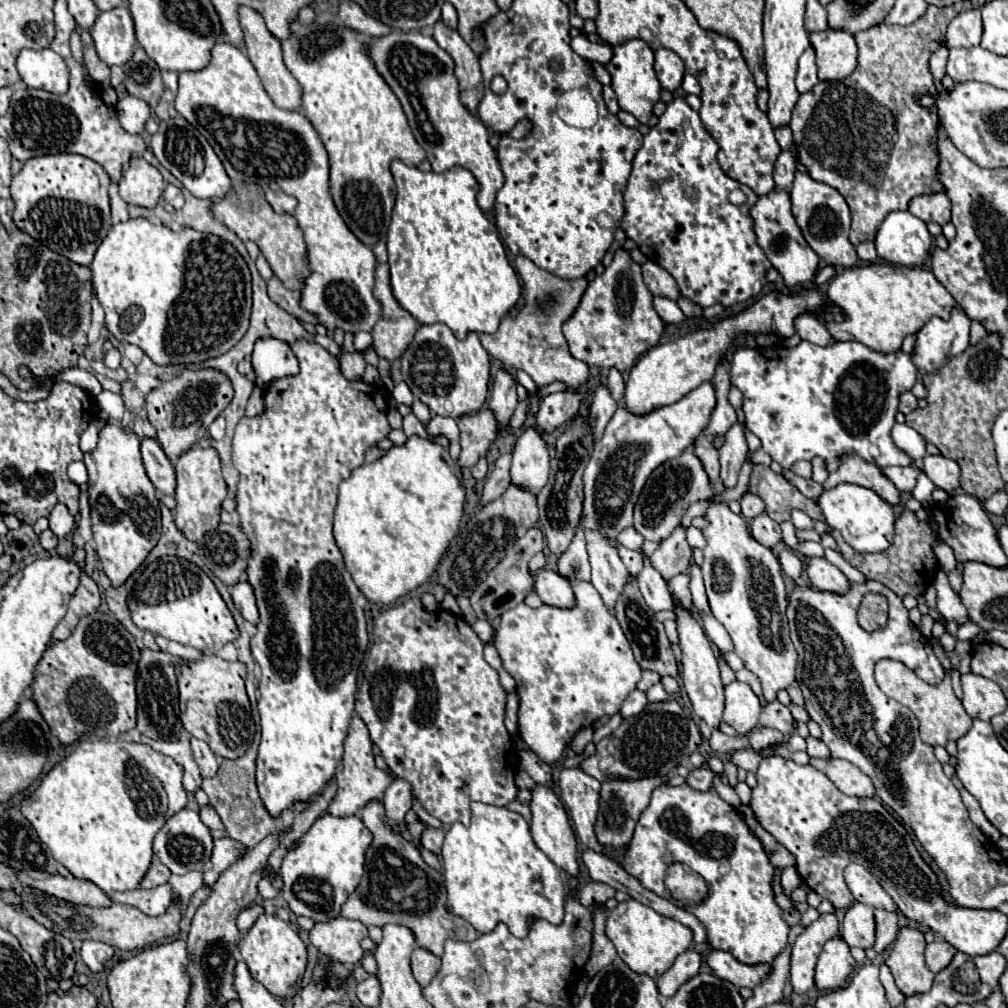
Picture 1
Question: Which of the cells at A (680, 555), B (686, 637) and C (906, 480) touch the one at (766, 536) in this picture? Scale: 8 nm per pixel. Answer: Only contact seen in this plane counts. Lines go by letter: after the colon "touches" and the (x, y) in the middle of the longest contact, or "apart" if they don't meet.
A: apart
B: apart
C: apart

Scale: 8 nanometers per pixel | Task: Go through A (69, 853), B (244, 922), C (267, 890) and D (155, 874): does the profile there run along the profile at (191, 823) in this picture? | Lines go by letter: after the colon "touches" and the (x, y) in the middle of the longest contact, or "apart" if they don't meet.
A: touches (162, 826)
B: apart
C: apart
D: touches (163, 864)

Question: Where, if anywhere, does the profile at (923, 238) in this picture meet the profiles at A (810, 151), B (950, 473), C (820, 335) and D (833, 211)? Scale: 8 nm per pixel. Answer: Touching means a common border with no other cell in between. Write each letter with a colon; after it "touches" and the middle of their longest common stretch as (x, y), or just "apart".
A: touches (884, 219)
B: apart
C: apart
D: apart

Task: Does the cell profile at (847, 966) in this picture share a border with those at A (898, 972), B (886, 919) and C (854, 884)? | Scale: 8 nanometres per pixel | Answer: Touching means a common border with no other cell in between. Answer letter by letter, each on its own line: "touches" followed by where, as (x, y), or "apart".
A: apart
B: apart
C: apart

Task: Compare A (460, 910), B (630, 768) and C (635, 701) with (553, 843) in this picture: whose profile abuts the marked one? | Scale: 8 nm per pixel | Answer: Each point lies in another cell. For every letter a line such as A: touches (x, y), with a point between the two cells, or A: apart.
A: touches (544, 852)
B: apart
C: apart

